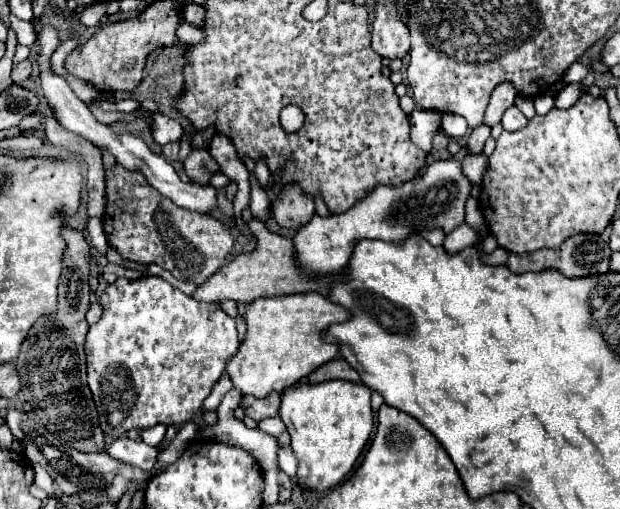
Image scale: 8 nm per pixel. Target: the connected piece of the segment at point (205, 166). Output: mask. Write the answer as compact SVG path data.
M192 150L184 162L184 170L192 182L205 185L212 175L221 173L218 162L208 150Z

